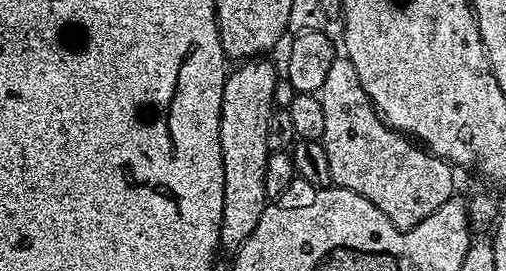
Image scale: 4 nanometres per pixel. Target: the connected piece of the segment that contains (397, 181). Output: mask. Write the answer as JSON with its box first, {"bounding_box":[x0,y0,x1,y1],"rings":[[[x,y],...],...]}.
{"bounding_box":[318,57,453,231],"rings":[[[337,57],[330,65],[318,94],[326,120],[319,140],[326,149],[326,161],[335,186],[366,197],[370,205],[386,213],[399,231],[409,231],[430,217],[430,213],[446,200],[453,198],[453,168],[423,146],[409,141],[401,132],[392,130],[377,115],[366,89],[362,89],[362,81],[358,81],[354,65],[347,57]]]}

